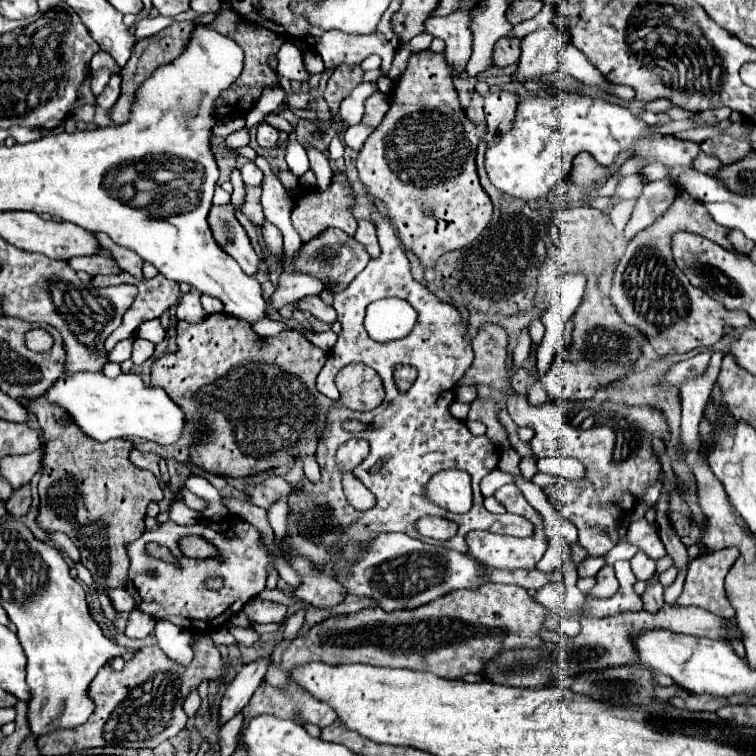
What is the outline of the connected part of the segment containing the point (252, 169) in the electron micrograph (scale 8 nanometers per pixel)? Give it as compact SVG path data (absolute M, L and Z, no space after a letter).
M247 163L241 167L243 183L245 185L261 185L263 183L263 171L255 163Z

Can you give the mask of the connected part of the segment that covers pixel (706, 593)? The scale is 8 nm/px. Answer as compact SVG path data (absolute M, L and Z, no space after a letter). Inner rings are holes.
M729 547L693 559L685 579L685 589L677 599L677 605L697 605L725 619L735 617L735 609L725 595L723 581L737 555L739 549Z

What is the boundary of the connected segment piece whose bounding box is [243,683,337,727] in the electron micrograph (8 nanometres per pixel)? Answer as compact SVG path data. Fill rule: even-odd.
M289 683L289 687L285 689L275 689L269 685L259 687L253 693L251 701L245 705L243 715L247 721L249 717L259 713L271 713L281 719L293 719L299 713L303 721L315 723L319 727L327 727L337 719L335 711L327 703L319 703L295 683Z

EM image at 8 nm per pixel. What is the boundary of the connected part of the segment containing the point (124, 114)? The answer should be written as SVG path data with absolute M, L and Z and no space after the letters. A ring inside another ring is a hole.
M173 23L171 27L163 29L161 33L141 39L137 41L137 45L133 47L131 59L127 61L127 65L121 69L121 97L117 99L115 107L111 109L111 121L121 125L129 119L131 115L131 107L135 103L135 95L137 89L141 87L141 83L153 75L153 71L159 65L167 65L169 61L173 61L175 57L179 57L181 53L177 53L177 23Z

